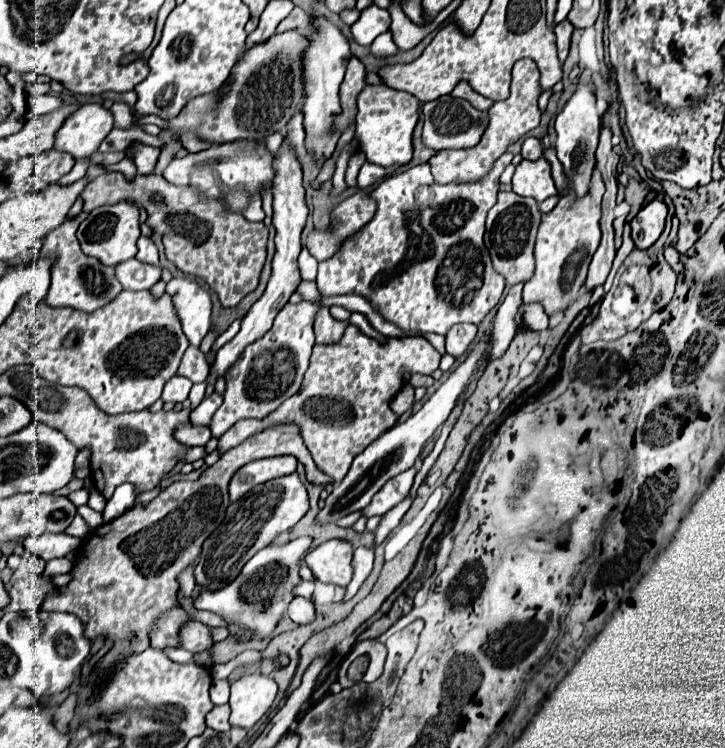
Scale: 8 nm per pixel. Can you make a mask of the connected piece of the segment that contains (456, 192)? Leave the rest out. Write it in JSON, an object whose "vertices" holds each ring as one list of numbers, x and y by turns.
{"vertices":[[505,152,495,162,489,176,471,184,453,182,439,186,429,178,429,164,419,164,385,178,369,192,369,198,377,202,375,216,359,232,345,238,337,254,319,264,317,288,321,298,335,294,359,294,367,298,387,322,393,322,403,332,447,334,449,328,459,322,479,324,489,310,497,306,505,288,505,278,497,274,491,264,489,252,483,244,483,234,485,216,499,194,499,176,511,160,513,154]]}

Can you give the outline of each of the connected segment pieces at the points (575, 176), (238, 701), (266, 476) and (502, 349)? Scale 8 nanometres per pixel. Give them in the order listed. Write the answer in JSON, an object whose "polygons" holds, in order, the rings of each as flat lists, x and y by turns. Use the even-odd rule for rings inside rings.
{"polygons":[[[579,84,575,94,569,98,569,102,563,106,563,110,557,114,555,120,555,130,557,130,557,158,563,164,565,176,569,178,569,188,577,198,583,198,589,192,593,168,597,164,595,160,595,150,599,144,599,132,601,132,601,116,595,106,595,96,591,90,591,84]],[[261,672,245,674,231,684,231,726,251,728,255,722,261,720,263,714,269,712,275,696,277,696,277,682,271,676]],[[275,456,275,458,249,462,247,466,239,468,235,472,235,476,231,478,229,496,231,496,231,500,239,500,251,488,255,488,267,480,291,474,291,472,295,472,295,468,297,468,295,456]],[[515,284,509,288,509,294,505,296,503,304,499,306,491,330,489,330,489,340,487,340,487,350,481,358,481,362,491,362,497,360,501,354,507,352,517,326,515,326,515,316,521,306,521,288,523,284]]]}

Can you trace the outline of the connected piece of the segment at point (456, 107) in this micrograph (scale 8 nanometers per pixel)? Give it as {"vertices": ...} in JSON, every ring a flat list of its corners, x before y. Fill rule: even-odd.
{"vertices":[[441,96,437,100,423,104,423,144,431,150,445,150,445,148,471,148,481,140,481,134,485,130,485,124,489,122,487,112,481,112,473,108,467,100,453,98,453,96]]}

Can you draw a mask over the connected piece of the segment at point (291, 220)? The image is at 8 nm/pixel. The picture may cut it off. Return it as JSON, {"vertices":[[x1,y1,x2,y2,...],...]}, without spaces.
{"vertices":[[281,148,279,154,277,154,277,160,275,160,275,166,277,166,277,176,273,180,273,226,277,230,277,236,275,236,275,246,277,246,277,252,273,256,273,274,271,274,271,280,267,284,267,290,265,294,251,306,251,310,247,312,247,316,243,318,241,322,241,330,237,332,237,336,227,342,223,348,217,350,217,356,215,356,215,362,209,370,209,376,207,376,207,384,213,386,217,382,217,378,225,376,225,372,235,364,235,360,243,354,245,346,249,346,251,342,259,340,273,324,273,318,277,316,277,312,281,310,281,306,287,304,289,296,295,292,297,284,301,282,301,276,299,276,299,268,297,268,297,256,301,252,301,232,305,228,305,220,307,220,307,202,305,202,305,188,303,188,303,172,301,172,301,164,297,162,297,156,287,150,287,148]]}

